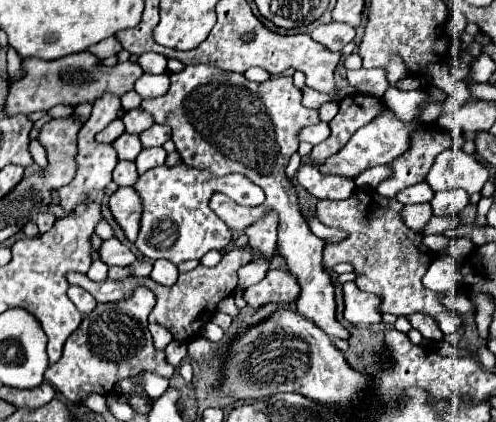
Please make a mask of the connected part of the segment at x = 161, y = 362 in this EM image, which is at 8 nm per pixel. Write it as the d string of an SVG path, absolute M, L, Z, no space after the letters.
M137 287L127 301L97 305L89 315L85 315L79 329L69 335L63 357L55 365L49 365L45 379L63 393L69 403L85 403L87 397L95 393L107 395L121 379L145 369L169 379L175 369L165 361L165 353L153 347L147 327L147 317L153 307L155 293L147 287Z

